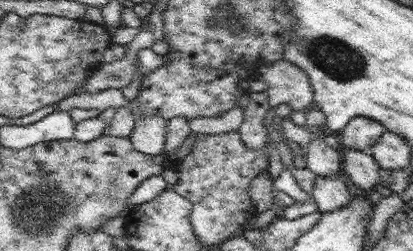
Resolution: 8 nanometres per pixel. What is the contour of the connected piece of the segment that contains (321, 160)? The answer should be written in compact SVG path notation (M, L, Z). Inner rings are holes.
M318 134L310 140L307 154L304 155L306 168L317 176L338 176L340 165L343 165L342 156L337 148L326 143L325 136Z

